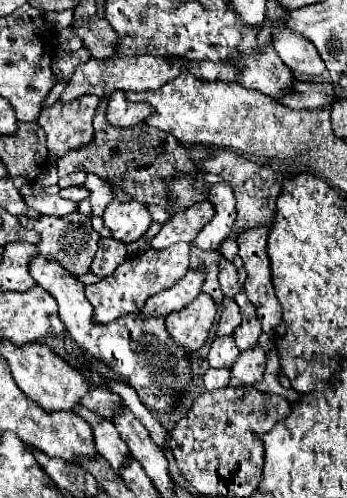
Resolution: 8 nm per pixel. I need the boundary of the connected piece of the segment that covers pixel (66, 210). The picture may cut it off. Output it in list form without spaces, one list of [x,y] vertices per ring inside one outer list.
[[[29,193],[23,197],[29,207],[33,207],[41,215],[69,215],[77,211],[77,203],[67,201],[59,195],[49,195],[49,193]]]

